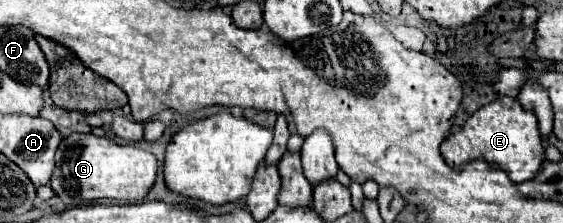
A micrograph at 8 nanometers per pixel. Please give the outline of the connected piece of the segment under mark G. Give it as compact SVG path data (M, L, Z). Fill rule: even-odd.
M70 134L58 146L50 186L66 206L78 206L82 202L100 198L142 200L152 188L156 172L156 156L134 144L118 144L106 136L94 134Z

